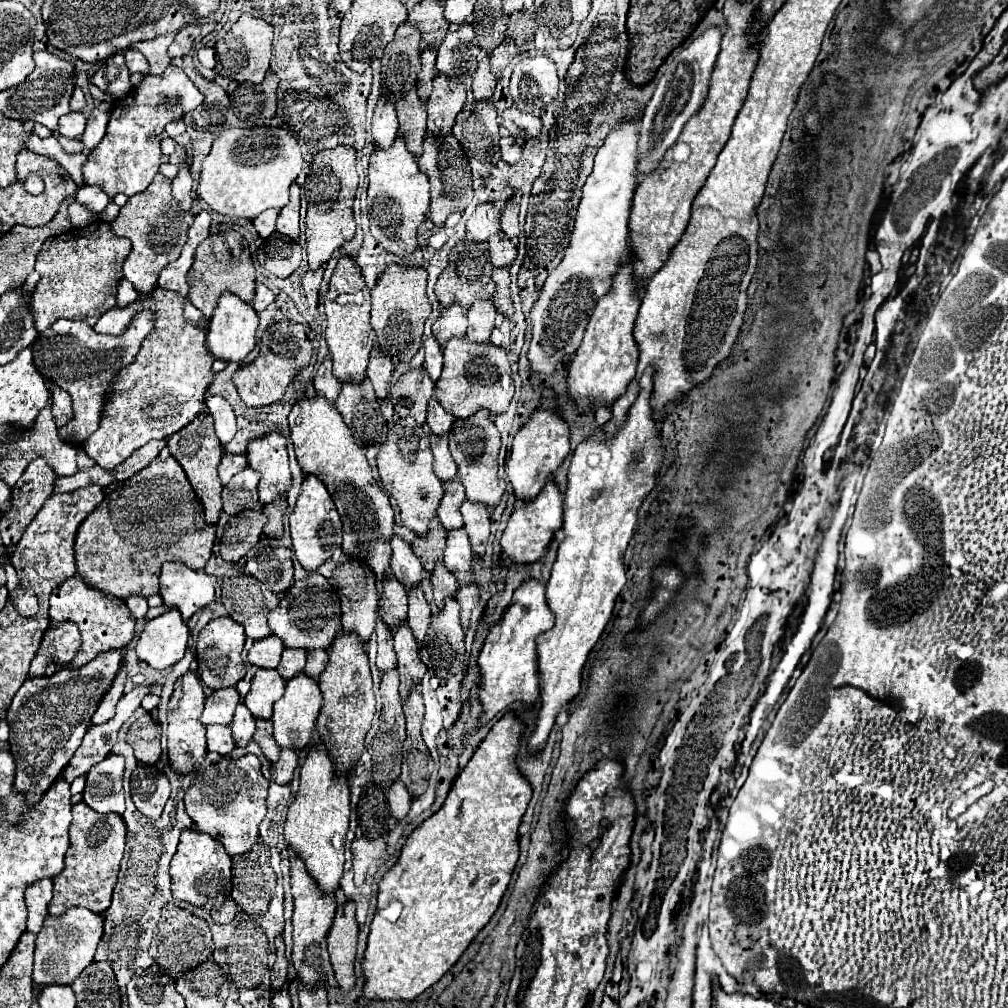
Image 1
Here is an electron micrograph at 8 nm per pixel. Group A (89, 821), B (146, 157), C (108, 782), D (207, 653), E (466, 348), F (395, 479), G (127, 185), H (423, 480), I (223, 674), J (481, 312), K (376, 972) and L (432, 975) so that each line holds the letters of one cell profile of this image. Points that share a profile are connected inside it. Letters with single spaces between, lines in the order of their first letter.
A
B G
C
D I
E
F H
J
K L

